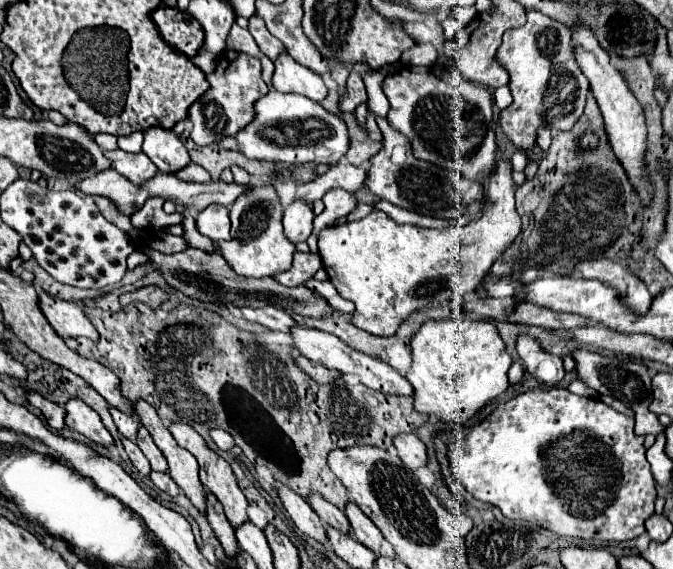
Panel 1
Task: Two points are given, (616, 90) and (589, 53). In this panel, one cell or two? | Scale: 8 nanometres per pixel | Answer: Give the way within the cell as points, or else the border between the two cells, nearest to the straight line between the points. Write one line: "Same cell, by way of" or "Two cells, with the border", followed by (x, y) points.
Same cell, by way of (613, 91)

